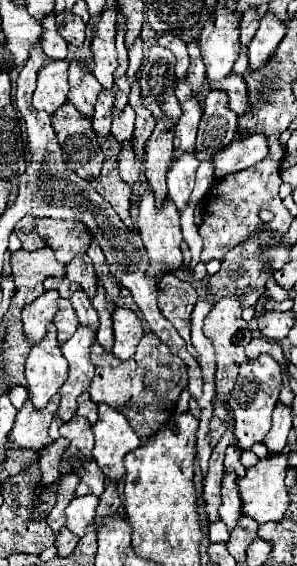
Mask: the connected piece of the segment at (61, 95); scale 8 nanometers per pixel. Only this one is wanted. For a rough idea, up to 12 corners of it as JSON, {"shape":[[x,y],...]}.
{"shape":[[49,61],[33,107],[47,113],[67,101],[67,61]]}

